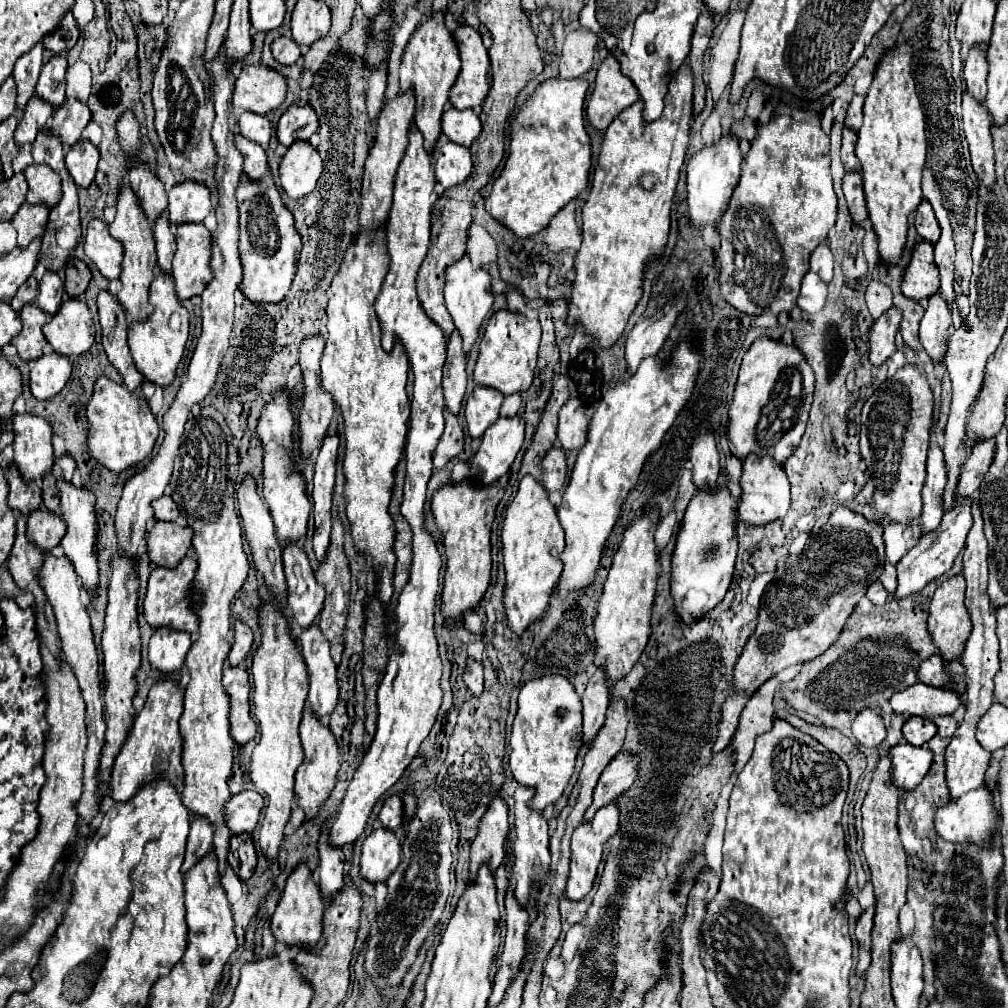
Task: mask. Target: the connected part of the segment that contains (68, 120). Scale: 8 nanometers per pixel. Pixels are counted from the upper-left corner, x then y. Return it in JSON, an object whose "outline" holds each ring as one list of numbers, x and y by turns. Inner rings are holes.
{"outline":[[67,98,53,114,49,136,57,136,65,146,75,146,81,132,91,122,91,110,75,98]]}

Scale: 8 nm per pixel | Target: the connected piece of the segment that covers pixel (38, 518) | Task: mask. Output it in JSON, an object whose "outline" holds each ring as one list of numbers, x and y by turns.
{"outline":[[47,508,33,510,27,518,27,540,41,548,43,552,51,552,65,534,65,522,59,514,49,512]]}

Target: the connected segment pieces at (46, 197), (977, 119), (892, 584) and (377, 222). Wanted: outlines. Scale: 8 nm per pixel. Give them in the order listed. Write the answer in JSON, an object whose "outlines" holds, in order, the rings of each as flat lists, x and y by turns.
{"outlines":[[[43,164,27,166,23,172,29,184,29,192,27,192,29,204,45,204,47,208,59,204,63,192,61,192,61,178,57,172,53,172,49,166]],[[963,90,963,130,969,142,971,162,977,178,983,182,985,188,995,188,995,156,991,144,991,116,983,108,983,104,975,102]],[[885,562,885,566,883,566,883,574,879,576,879,580,881,580,881,584,887,588,887,592,889,592,889,594,893,594,893,590,897,588,895,566,893,566,893,564,889,564,889,562]],[[399,92,395,98,385,100,383,112,377,120,377,132,373,138,373,144,369,148,369,156,363,166,363,188,361,188,361,228,379,228,391,210,393,200,393,178,397,172,397,166,405,154,407,148,407,128,415,112,415,94,413,92]]]}

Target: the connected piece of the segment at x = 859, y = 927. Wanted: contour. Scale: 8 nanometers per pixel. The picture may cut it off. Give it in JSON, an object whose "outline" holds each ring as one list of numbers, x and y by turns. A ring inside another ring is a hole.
{"outline":[[869,906,863,910,863,914,857,918,855,924,855,936,859,942,859,964,857,964,857,974,863,974,869,964,871,964,871,928,873,928,873,914,875,906]]}

